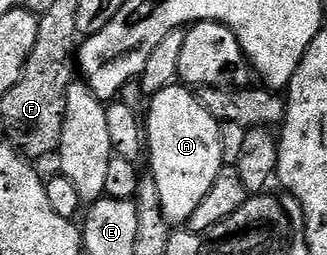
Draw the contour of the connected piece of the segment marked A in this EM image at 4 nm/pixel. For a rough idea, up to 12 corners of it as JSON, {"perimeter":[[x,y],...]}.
{"perimeter":[[196,91],[150,99],[145,154],[168,223],[185,224],[225,164]]}

